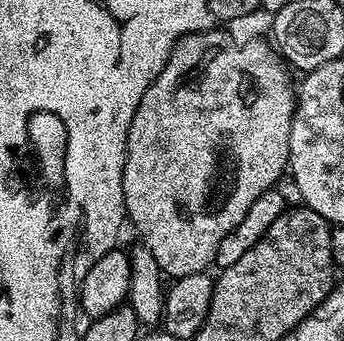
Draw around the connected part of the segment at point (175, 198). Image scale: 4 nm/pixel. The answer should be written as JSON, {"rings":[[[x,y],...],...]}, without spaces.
{"rings":[[[206,30],[184,36],[177,41],[169,56],[167,66],[151,82],[147,94],[139,102],[135,110],[135,118],[131,118],[131,130],[127,134],[125,147],[125,165],[123,166],[123,198],[128,223],[137,227],[140,243],[147,245],[151,254],[155,254],[155,262],[159,262],[162,273],[166,277],[176,278],[187,274],[199,274],[206,271],[217,259],[219,242],[227,238],[235,226],[247,215],[247,209],[269,188],[274,187],[281,175],[286,175],[289,167],[289,139],[291,138],[291,122],[295,107],[295,84],[289,81],[290,69],[284,59],[275,51],[274,45],[265,40],[232,40],[225,32]]]}

